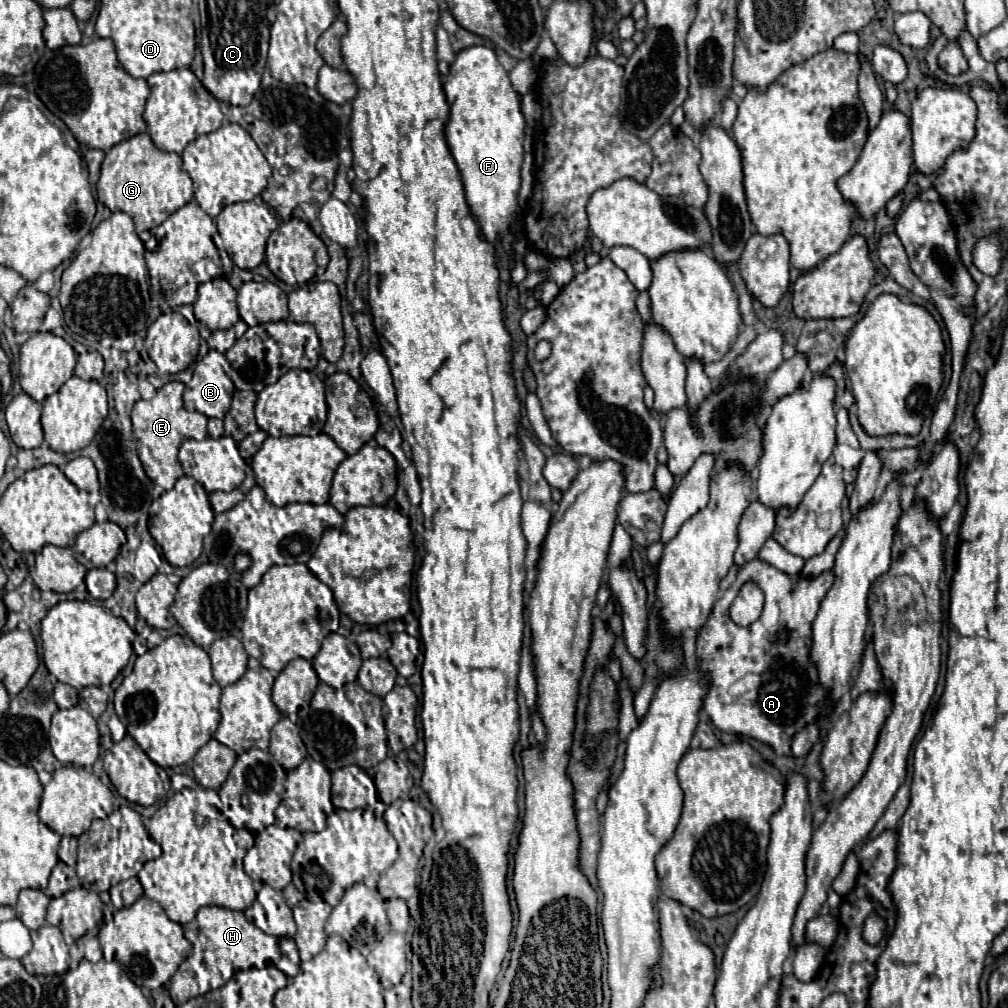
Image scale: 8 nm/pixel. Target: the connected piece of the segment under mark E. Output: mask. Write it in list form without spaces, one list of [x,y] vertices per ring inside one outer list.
[[[179,381],[163,385],[157,395],[149,401],[137,401],[131,413],[133,419],[133,435],[137,439],[137,455],[143,463],[147,477],[159,487],[173,489],[175,481],[183,477],[183,467],[177,459],[179,445],[185,439],[205,439],[207,437],[207,417],[201,413],[189,413],[183,407],[183,389],[185,385]]]

